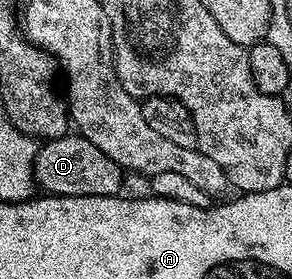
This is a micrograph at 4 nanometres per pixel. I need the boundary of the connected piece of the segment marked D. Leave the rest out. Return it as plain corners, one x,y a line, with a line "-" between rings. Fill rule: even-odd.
66,135
44,142
33,160
33,180
36,188
55,197
115,197
122,192
121,176
123,170
115,163
115,159
107,159
107,155
103,155
103,151
95,147
95,143
80,135

